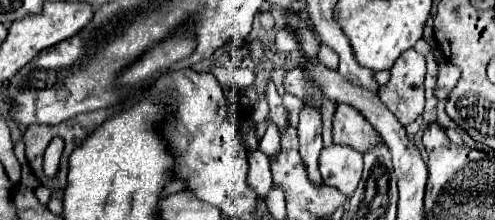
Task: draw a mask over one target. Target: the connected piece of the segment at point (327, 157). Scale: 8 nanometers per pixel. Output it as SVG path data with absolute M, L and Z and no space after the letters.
M330 146L318 158L324 184L350 198L362 178L362 154L350 146Z

